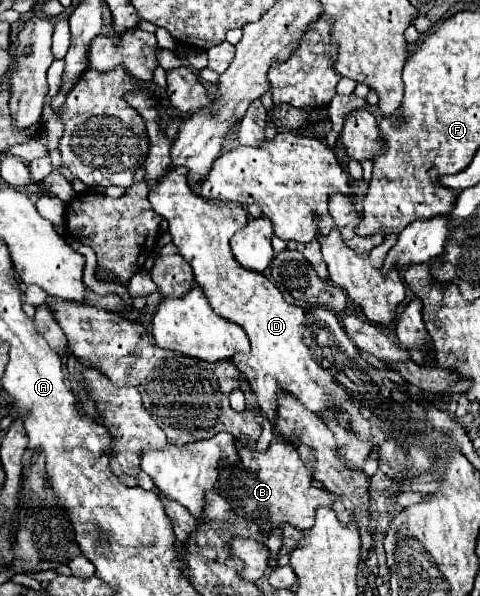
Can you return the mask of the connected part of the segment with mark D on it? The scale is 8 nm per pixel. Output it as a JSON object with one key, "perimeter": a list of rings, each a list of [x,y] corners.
{"perimeter":[[[126,92],[124,100],[130,102],[130,106],[136,108],[146,122],[150,150],[144,160],[144,180],[150,188],[148,200],[152,208],[160,216],[166,216],[172,242],[192,266],[194,278],[212,310],[218,316],[242,326],[250,340],[250,352],[234,356],[232,362],[246,376],[246,382],[256,394],[262,416],[276,426],[276,396],[280,390],[288,392],[318,416],[326,410],[348,414],[346,430],[354,432],[362,442],[370,442],[370,450],[378,452],[378,468],[390,480],[410,480],[420,474],[432,474],[436,460],[444,458],[444,448],[452,444],[452,438],[436,430],[426,420],[426,412],[418,404],[414,408],[410,406],[410,412],[400,410],[400,404],[392,400],[390,390],[382,382],[382,370],[362,360],[360,350],[346,336],[346,330],[336,314],[324,308],[306,310],[288,304],[282,292],[264,274],[250,272],[234,260],[234,254],[230,252],[230,238],[246,226],[248,212],[236,204],[200,198],[188,186],[186,170],[172,168],[172,140],[158,124],[162,114],[158,100],[150,92]]]}

